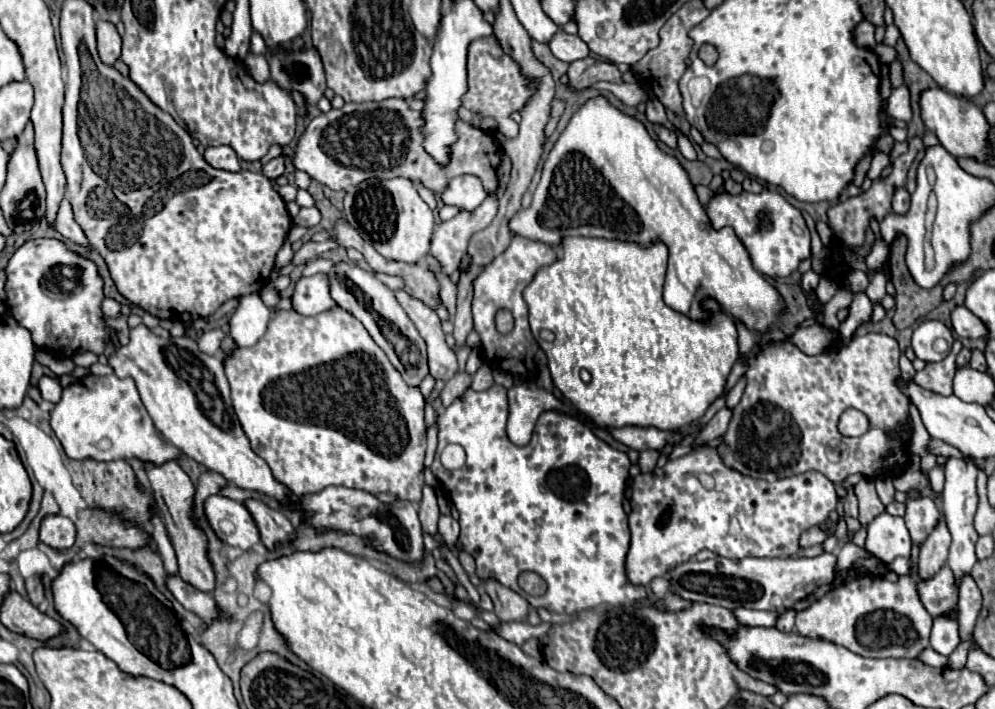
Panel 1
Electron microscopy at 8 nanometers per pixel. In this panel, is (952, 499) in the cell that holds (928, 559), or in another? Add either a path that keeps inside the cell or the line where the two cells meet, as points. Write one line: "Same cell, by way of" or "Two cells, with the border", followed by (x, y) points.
Two cells, with the border (942, 511), (945, 515), (945, 520), (948, 524), (949, 532), (952, 536), (952, 544), (949, 548), (946, 565)

